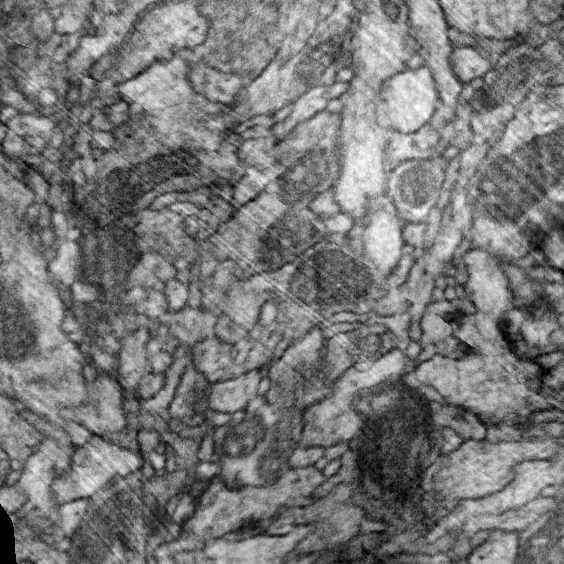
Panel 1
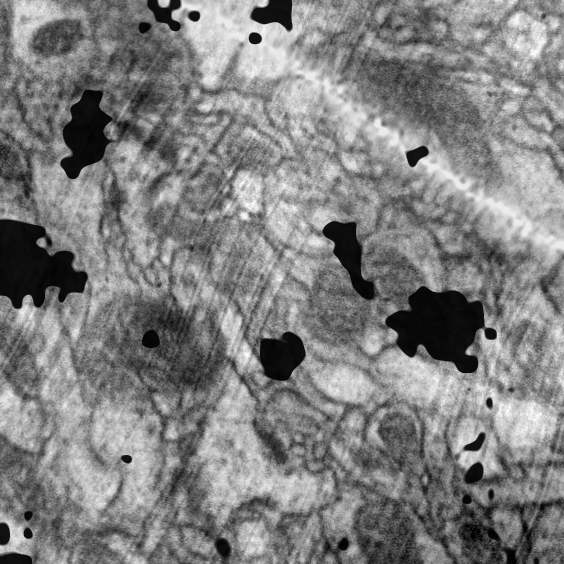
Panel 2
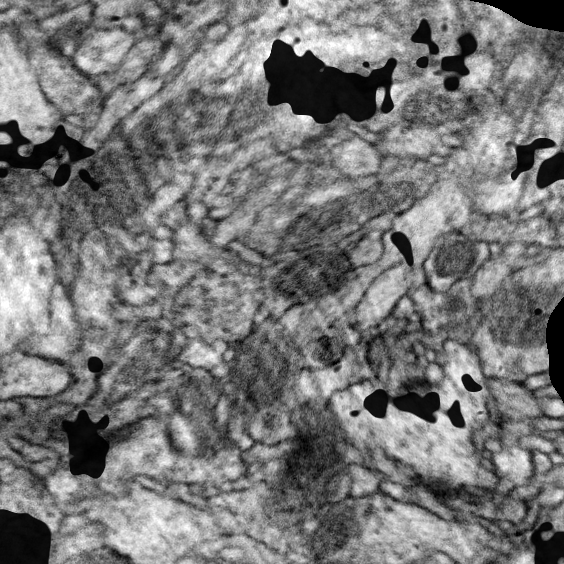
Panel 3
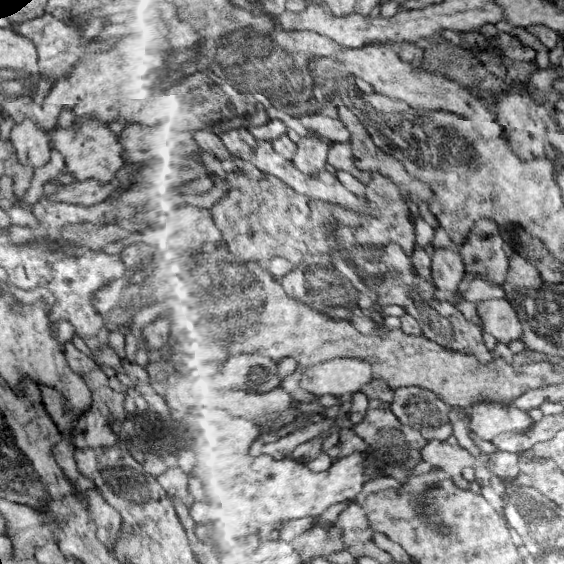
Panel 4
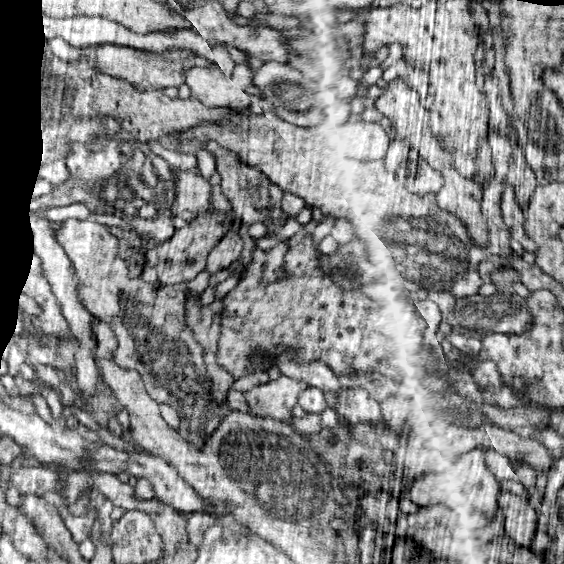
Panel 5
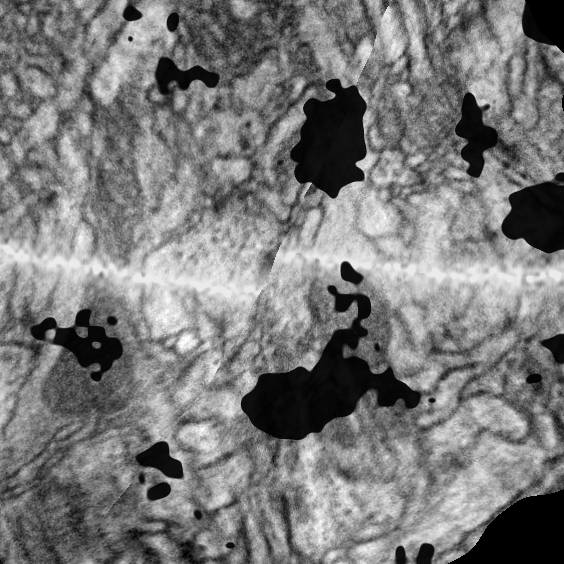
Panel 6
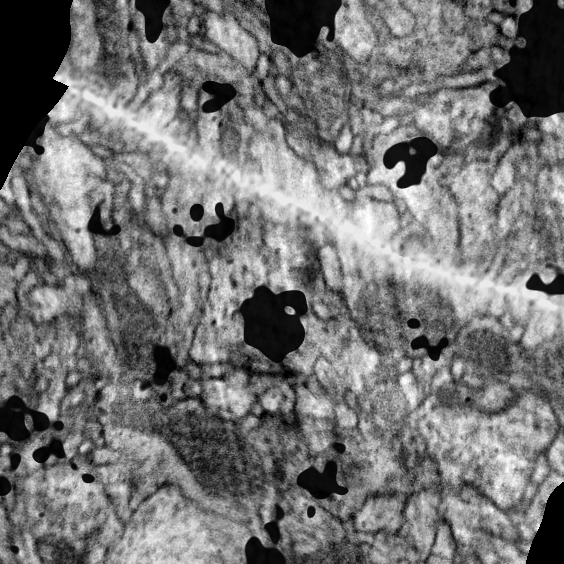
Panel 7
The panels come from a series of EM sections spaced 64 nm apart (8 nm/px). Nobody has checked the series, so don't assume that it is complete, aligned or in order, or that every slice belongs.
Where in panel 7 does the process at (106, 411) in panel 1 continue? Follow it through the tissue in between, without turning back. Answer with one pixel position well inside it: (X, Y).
(377, 512)

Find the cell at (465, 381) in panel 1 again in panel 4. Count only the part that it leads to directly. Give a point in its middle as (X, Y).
(252, 493)

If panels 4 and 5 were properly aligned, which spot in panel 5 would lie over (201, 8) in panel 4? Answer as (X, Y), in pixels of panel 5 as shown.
(317, 551)

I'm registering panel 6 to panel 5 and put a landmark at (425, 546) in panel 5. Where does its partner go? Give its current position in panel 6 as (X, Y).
(83, 513)

